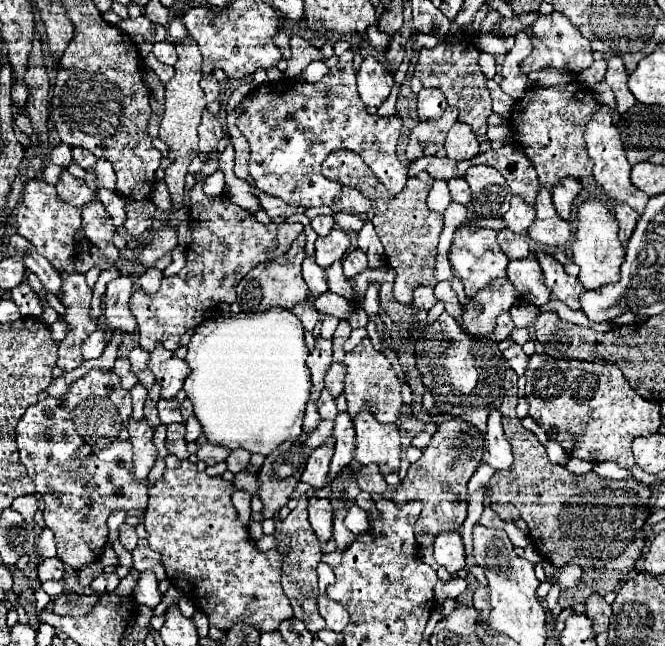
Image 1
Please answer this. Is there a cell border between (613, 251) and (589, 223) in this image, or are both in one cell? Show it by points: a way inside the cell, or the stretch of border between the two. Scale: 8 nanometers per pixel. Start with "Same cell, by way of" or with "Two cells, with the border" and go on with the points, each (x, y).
Same cell, by way of (603, 237)

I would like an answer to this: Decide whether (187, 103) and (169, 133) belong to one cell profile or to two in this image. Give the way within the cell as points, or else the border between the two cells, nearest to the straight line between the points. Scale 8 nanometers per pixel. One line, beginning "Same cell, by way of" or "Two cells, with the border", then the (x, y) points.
Same cell, by way of (174, 116)

